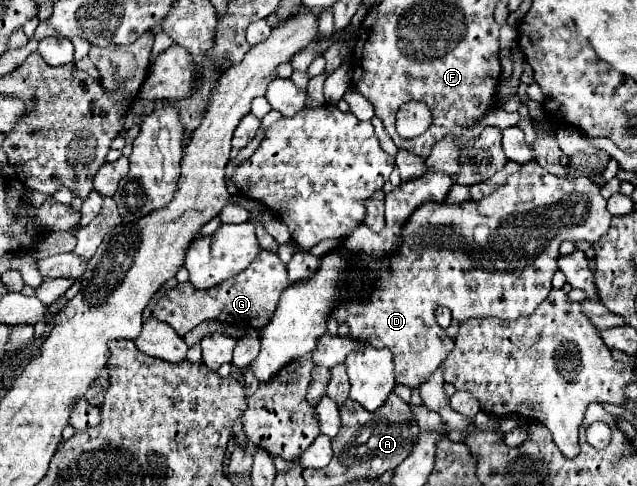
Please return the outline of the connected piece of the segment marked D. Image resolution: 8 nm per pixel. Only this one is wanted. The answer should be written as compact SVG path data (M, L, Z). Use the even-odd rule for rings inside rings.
M529 161L527 165L521 165L521 169L513 175L509 175L507 183L501 185L495 193L487 195L485 199L477 201L477 209L479 213L473 213L473 201L463 201L463 203L457 203L457 205L447 205L447 203L423 203L419 205L411 217L407 219L407 223L401 227L401 235L399 235L399 241L397 241L397 249L389 255L389 271L381 277L377 277L373 283L371 283L371 289L365 289L363 293L365 295L359 295L355 299L341 299L337 301L335 309L331 311L331 317L341 325L343 321L347 323L349 327L349 333L353 339L359 339L359 341L367 341L371 343L373 347L389 347L389 351L393 353L393 365L395 365L395 381L397 383L403 383L405 387L413 389L413 387L419 387L423 381L427 381L427 377L441 367L443 359L449 355L454 348L454 341L446 335L446 330L441 328L435 323L435 307L437 305L445 305L451 309L453 313L453 319L457 321L467 321L467 319L485 319L485 317L499 317L499 319L519 319L519 317L527 317L535 311L535 307L549 295L551 291L551 279L557 271L557 259L559 259L559 245L563 241L591 241L595 243L601 235L607 233L609 225L611 225L611 213L607 211L607 199L601 197L599 193L599 187L595 183L591 183L587 177L555 177L551 173L547 173L543 167L539 167L539 163L533 163Z

